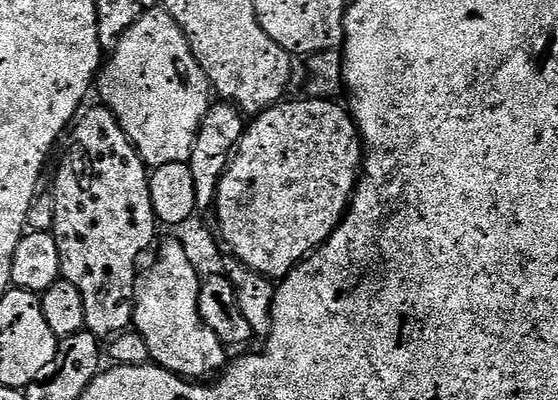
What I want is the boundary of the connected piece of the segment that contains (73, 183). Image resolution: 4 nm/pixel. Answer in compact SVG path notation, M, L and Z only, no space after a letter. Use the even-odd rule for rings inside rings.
M107 107L100 108L86 108L68 134L70 145L61 157L57 178L51 186L55 201L51 232L55 243L59 243L62 278L79 287L79 295L83 295L85 329L98 339L113 339L133 325L135 290L139 285L137 260L141 253L158 244L159 222L151 203L150 170L125 134L117 116Z

